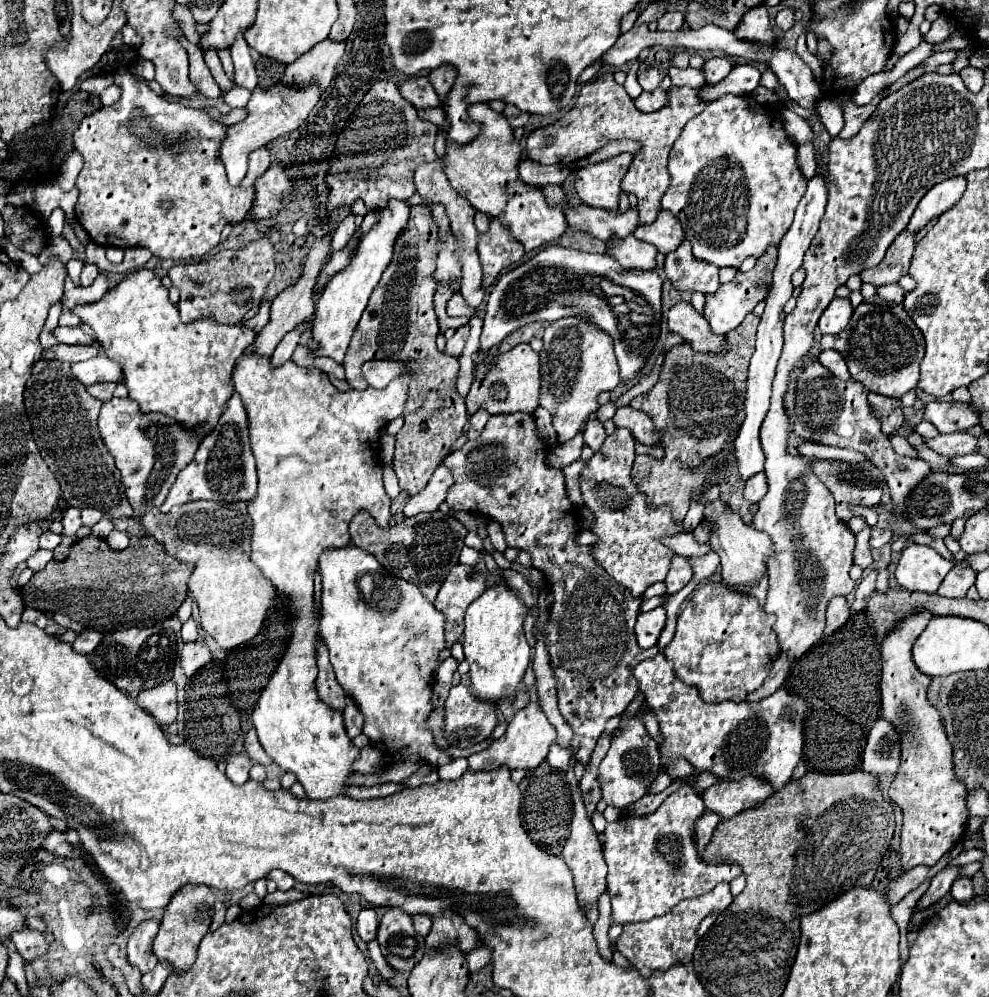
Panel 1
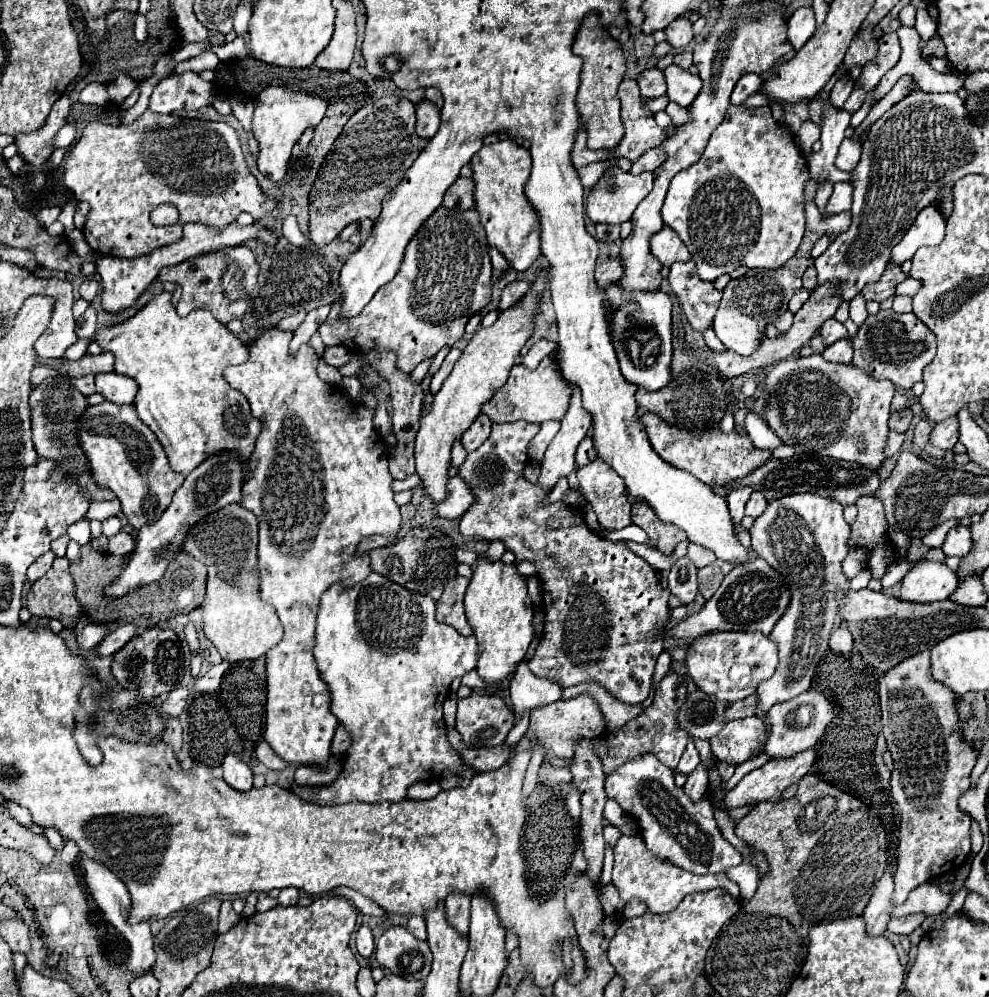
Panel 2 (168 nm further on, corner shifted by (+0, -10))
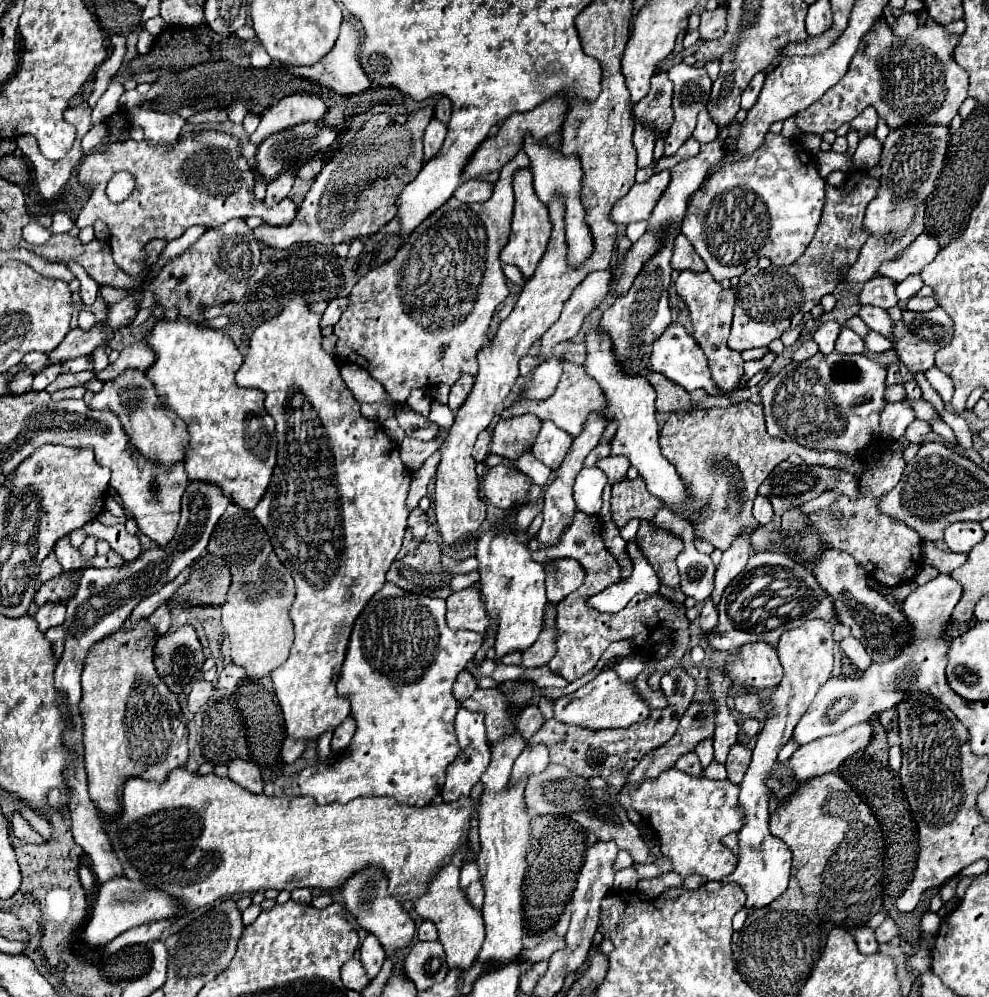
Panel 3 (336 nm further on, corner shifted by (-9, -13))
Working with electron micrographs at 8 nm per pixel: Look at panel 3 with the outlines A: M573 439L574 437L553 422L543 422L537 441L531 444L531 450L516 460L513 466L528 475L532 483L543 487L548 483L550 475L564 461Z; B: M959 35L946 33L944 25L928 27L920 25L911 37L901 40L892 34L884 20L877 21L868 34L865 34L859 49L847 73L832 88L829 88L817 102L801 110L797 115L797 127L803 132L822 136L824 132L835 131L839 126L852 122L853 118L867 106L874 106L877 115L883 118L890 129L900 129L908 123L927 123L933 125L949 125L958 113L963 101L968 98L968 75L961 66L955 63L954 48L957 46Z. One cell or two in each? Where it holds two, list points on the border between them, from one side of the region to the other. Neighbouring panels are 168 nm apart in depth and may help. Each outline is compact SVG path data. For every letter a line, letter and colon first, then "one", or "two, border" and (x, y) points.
A: two, border (530, 450), (537, 459), (553, 471)
B: one

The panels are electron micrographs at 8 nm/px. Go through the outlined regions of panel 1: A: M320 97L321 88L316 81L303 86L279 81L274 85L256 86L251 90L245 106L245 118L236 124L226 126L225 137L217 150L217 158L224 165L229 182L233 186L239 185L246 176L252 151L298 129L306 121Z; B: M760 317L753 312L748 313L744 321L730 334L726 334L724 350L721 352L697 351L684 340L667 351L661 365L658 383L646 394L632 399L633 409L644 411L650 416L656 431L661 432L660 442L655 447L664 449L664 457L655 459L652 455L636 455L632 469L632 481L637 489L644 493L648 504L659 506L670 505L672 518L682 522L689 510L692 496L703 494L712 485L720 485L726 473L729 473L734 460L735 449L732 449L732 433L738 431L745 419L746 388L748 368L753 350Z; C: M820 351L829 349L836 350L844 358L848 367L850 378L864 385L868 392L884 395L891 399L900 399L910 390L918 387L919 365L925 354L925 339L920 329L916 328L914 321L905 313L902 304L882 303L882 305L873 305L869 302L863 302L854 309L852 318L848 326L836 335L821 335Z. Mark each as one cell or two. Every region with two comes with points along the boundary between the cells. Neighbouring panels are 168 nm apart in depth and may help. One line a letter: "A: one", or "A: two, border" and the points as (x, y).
A: one
B: one
C: one

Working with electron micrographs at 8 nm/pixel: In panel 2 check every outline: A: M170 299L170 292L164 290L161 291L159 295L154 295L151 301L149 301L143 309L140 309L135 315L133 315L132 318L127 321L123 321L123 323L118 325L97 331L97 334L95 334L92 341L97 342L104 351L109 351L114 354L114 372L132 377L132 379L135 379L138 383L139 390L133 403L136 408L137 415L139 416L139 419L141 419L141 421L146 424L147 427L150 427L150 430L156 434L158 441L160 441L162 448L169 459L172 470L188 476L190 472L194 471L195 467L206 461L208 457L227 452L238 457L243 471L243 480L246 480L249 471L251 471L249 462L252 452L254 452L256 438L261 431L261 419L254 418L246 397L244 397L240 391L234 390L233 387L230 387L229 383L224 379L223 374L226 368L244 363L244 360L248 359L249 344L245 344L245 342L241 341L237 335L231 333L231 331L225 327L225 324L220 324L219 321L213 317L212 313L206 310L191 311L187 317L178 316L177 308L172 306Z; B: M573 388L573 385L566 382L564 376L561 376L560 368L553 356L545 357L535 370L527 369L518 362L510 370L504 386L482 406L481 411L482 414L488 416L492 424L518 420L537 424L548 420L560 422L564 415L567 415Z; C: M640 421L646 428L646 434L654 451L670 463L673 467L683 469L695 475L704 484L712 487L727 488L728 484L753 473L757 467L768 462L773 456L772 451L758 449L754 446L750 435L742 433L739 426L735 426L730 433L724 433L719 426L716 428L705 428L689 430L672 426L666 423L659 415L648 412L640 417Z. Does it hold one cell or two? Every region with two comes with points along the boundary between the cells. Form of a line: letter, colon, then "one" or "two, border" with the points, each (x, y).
A: one
B: one
C: one

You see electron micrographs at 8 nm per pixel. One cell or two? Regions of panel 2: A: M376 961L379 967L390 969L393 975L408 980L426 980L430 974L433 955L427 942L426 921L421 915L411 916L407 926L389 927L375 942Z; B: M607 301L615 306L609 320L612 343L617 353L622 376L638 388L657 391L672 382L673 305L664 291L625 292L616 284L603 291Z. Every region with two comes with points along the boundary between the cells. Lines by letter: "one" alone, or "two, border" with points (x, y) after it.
A: two, border (404, 927), (417, 938), (426, 940)
B: one

